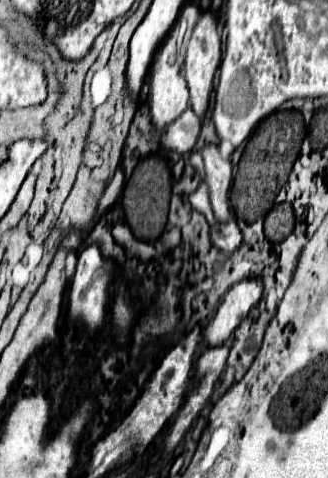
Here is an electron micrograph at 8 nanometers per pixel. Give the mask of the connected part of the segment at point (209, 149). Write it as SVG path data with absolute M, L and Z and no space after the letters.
M206 144L200 150L204 158L206 182L210 188L210 202L218 222L226 222L230 218L230 184L232 184L232 164L230 160L222 158L216 144Z

